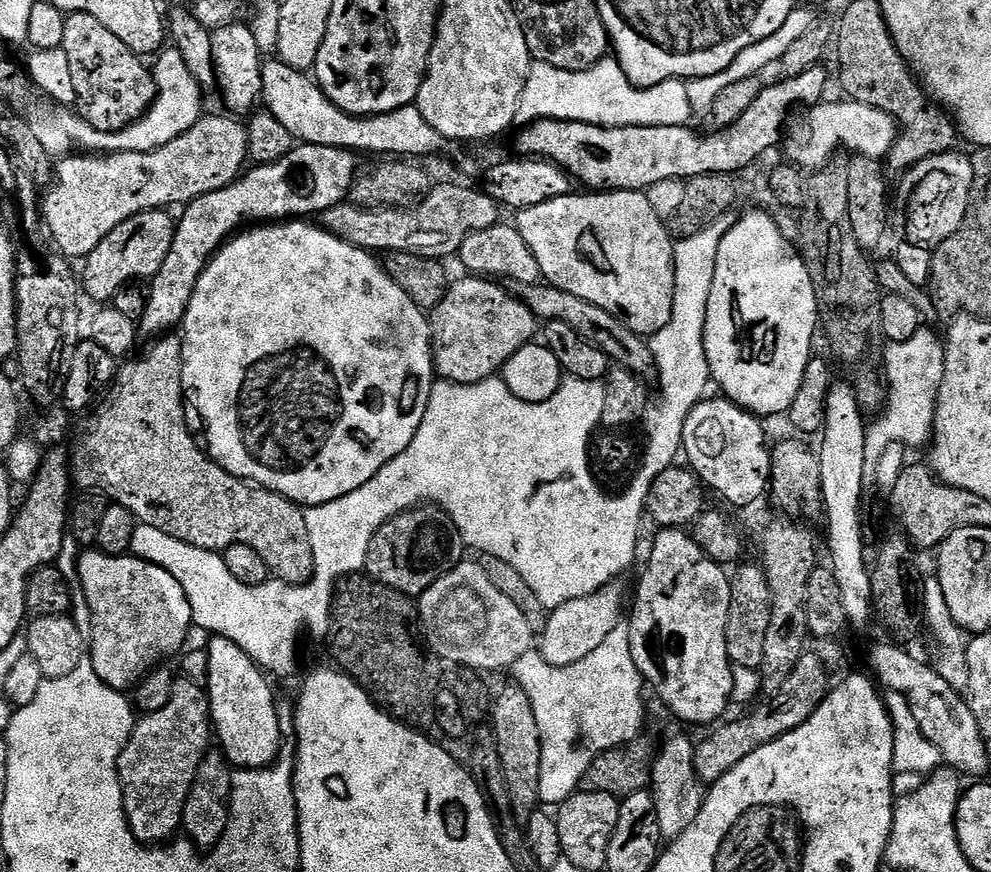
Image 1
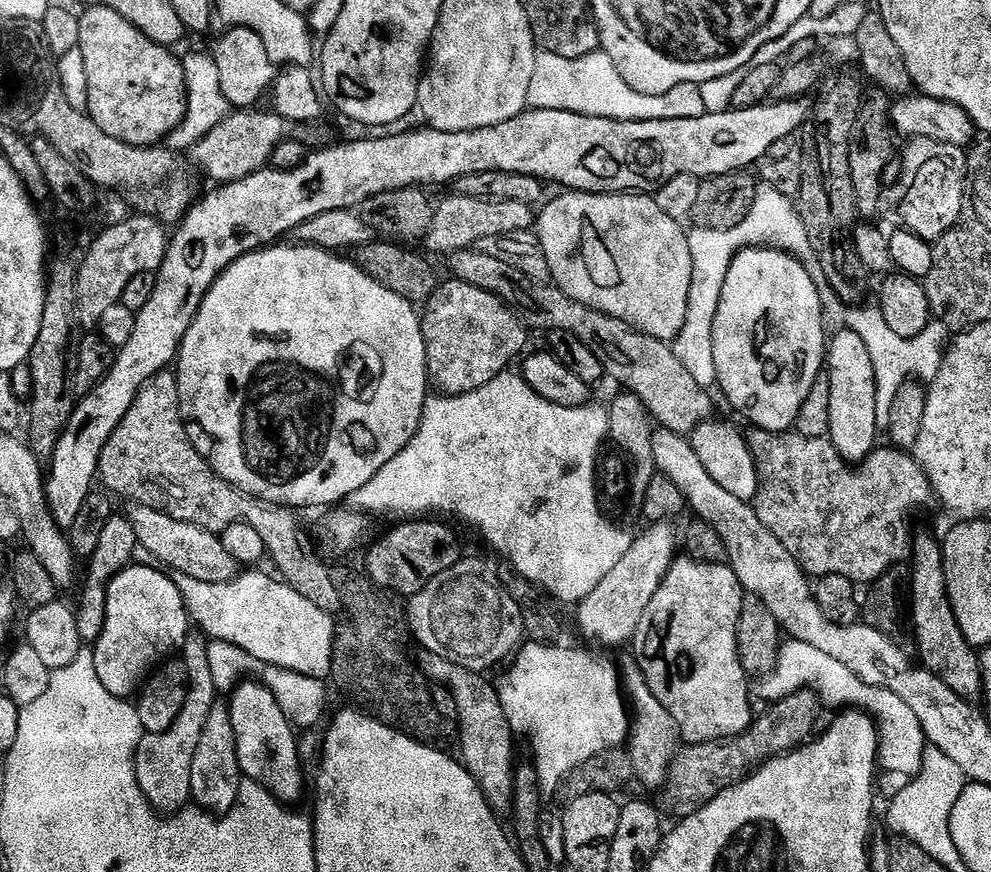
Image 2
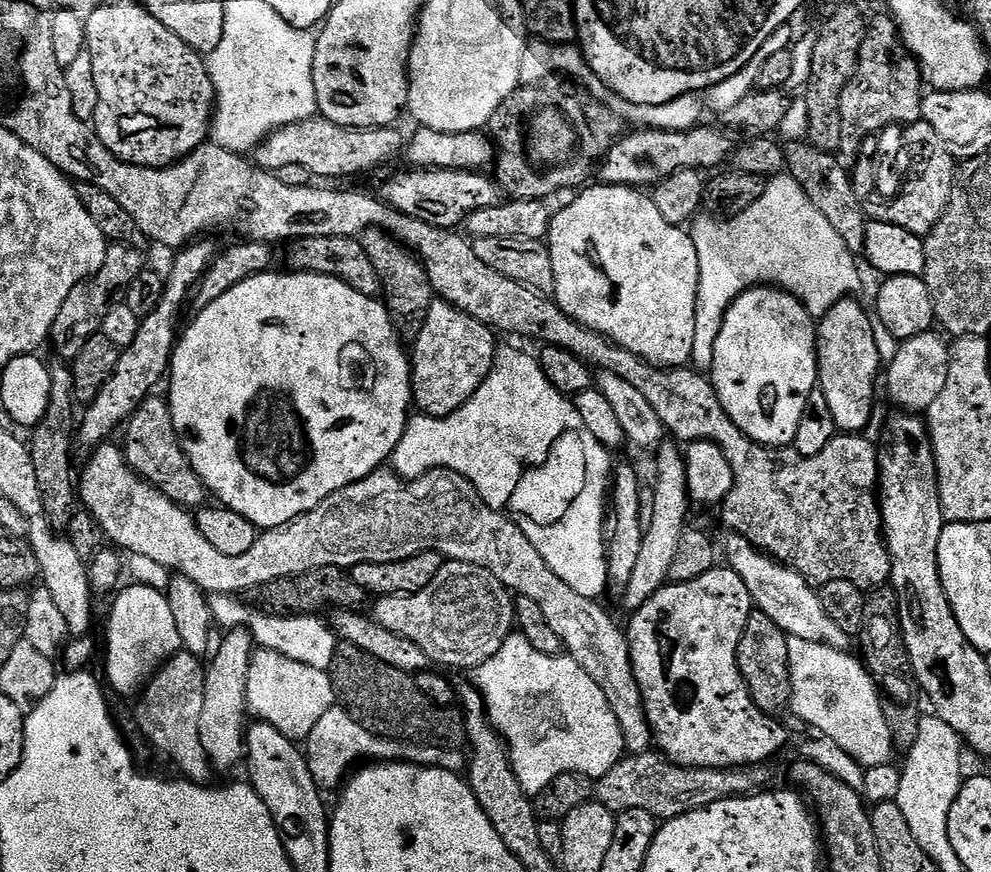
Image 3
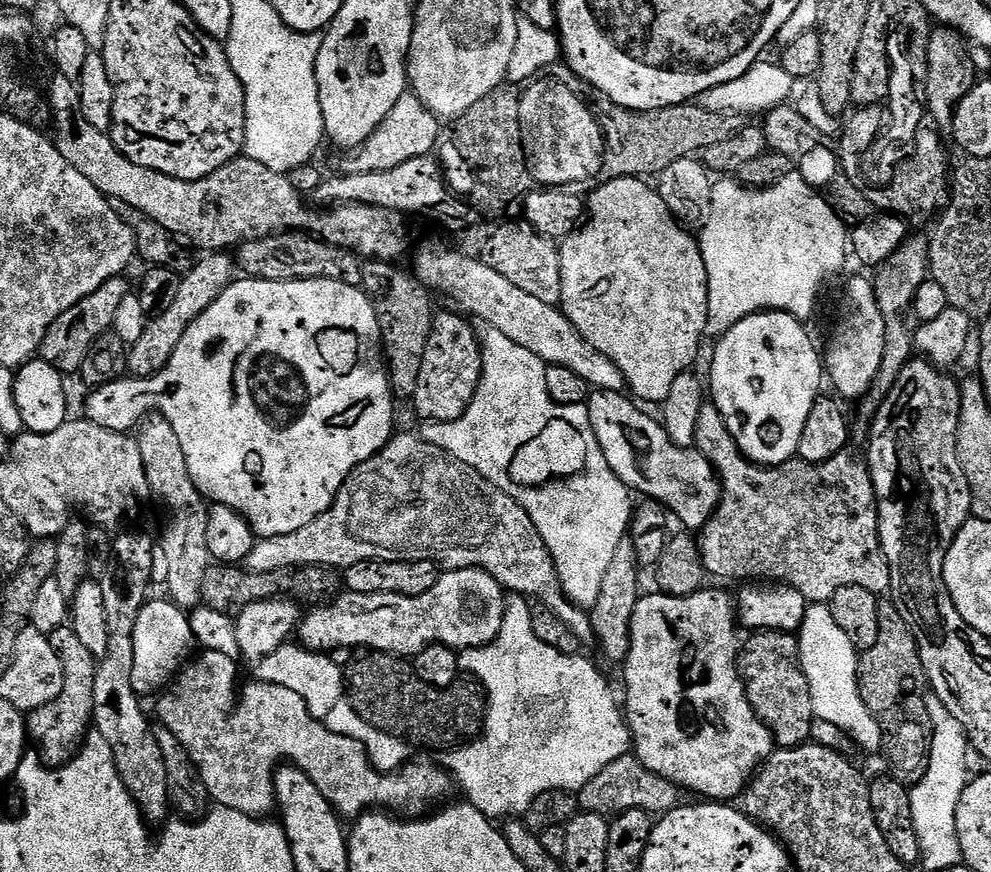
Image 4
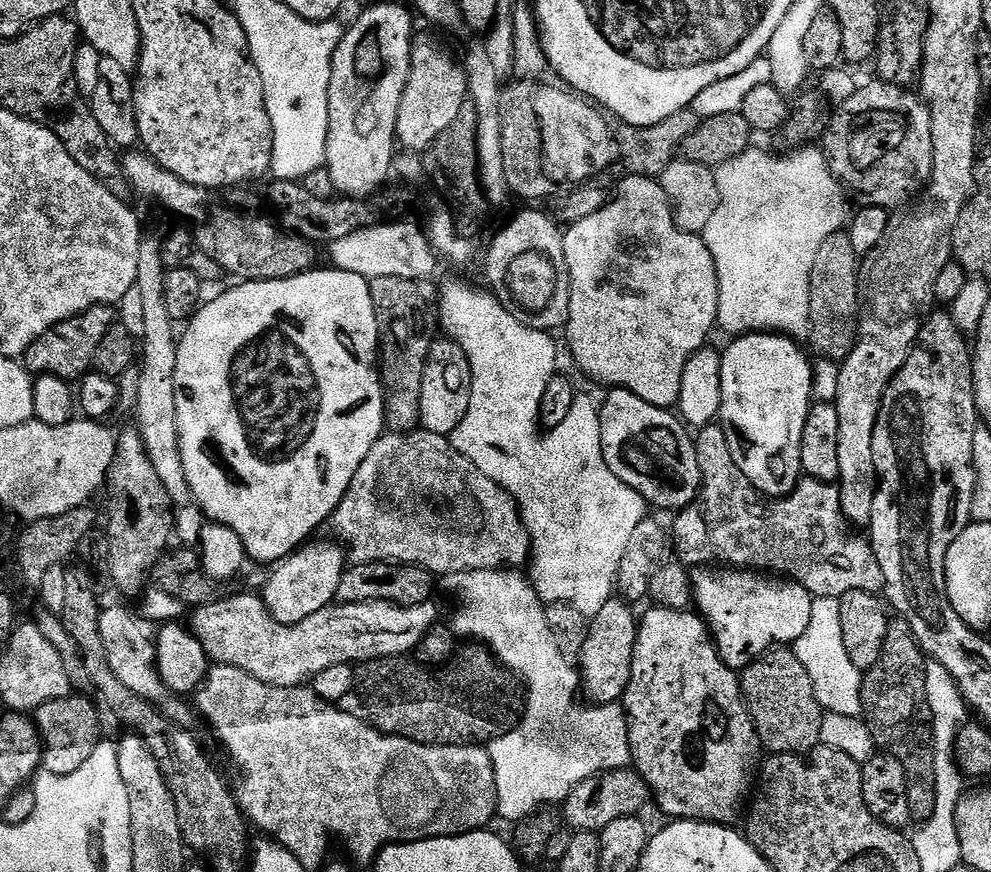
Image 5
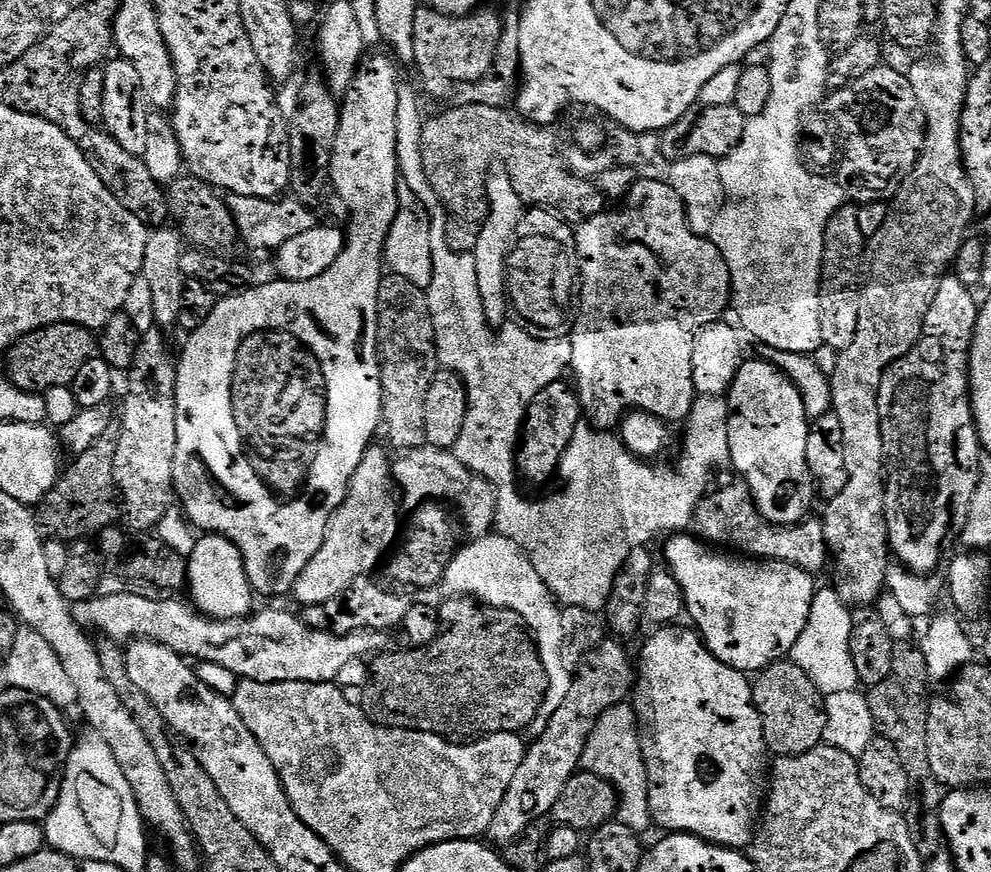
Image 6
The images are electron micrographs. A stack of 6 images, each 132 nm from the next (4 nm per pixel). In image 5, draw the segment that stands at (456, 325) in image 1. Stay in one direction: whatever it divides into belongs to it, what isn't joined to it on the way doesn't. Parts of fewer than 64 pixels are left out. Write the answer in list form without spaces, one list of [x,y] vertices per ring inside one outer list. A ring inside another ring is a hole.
[[[447,338],[433,340],[426,366],[422,370],[420,428],[430,434],[451,437],[452,432],[458,430],[462,418],[466,418],[466,410],[470,410],[471,393],[472,371],[462,346]]]

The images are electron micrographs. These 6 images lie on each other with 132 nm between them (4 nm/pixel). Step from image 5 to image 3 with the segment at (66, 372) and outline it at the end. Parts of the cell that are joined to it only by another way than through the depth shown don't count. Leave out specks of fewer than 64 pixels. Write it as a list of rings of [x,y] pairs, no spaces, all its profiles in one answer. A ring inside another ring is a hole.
[[[127,242],[113,243],[106,254],[106,262],[102,262],[102,270],[70,290],[66,302],[62,302],[62,310],[58,310],[58,318],[54,318],[50,337],[50,344],[56,347],[56,352],[60,355],[57,357],[61,361],[71,362],[78,350],[82,350],[82,346],[86,346],[86,342],[90,342],[90,338],[103,329],[108,309],[128,291],[130,282],[134,282],[134,278],[145,271],[146,264],[140,251],[139,247]]]

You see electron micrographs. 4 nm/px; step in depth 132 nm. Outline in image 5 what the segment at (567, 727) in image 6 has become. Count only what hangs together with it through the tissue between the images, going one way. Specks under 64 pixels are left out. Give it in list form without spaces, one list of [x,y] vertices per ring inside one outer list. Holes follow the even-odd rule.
[[[613,596],[598,614],[591,617],[585,640],[578,649],[580,683],[583,695],[588,695],[593,705],[614,704],[623,701],[624,692],[630,686],[630,674],[634,666],[634,646],[638,618],[626,600]]]

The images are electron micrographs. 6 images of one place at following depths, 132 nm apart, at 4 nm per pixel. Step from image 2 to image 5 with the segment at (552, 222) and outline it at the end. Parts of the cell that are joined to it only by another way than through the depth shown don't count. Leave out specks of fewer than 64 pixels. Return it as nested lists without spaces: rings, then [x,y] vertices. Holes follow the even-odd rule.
[[[651,176],[623,177],[624,181],[616,188],[616,196],[609,199],[598,210],[598,214],[590,214],[590,218],[582,218],[582,222],[567,225],[564,232],[566,246],[566,266],[570,270],[570,318],[566,325],[568,332],[568,348],[574,359],[580,363],[580,368],[592,380],[600,384],[608,384],[612,388],[625,388],[638,398],[650,402],[659,408],[675,409],[680,403],[682,394],[682,370],[686,370],[686,362],[698,349],[709,343],[708,335],[712,328],[717,327],[718,314],[718,270],[714,262],[706,255],[703,235],[695,232],[683,232],[672,216],[672,204],[666,198],[659,179]]]

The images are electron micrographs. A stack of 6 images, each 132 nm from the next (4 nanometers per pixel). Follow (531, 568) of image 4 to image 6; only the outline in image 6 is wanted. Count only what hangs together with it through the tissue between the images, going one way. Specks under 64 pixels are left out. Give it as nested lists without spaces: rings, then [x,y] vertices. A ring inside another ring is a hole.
[[[425,446],[422,448],[407,449],[403,454],[397,456],[400,457],[395,457],[395,459],[392,460],[392,478],[405,505],[408,503],[412,504],[411,506],[419,506],[431,501],[433,498],[440,502],[453,500],[453,502],[460,507],[461,514],[464,515],[464,524],[468,527],[469,537],[479,538],[489,535],[489,533],[493,531],[492,523],[495,525],[498,520],[498,513],[496,511],[496,488],[485,476],[471,472],[467,466],[458,459],[455,451],[447,448]]]

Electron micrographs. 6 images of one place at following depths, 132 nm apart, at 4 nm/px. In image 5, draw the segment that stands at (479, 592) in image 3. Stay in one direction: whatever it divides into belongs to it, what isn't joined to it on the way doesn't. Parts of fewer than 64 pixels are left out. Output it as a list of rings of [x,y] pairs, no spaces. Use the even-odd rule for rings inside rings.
[[[232,596],[229,600],[213,599],[211,604],[204,604],[191,613],[190,631],[200,640],[202,650],[206,650],[209,661],[216,664],[234,666],[238,670],[246,670],[254,678],[266,682],[270,686],[283,688],[299,688],[314,681],[332,666],[339,664],[355,665],[357,662],[378,660],[387,656],[407,657],[415,653],[423,638],[438,623],[435,603],[429,602],[403,608],[400,604],[391,604],[374,600],[371,604],[333,603],[318,610],[318,614],[310,614],[297,624],[283,624],[268,613],[263,599],[256,596]]]

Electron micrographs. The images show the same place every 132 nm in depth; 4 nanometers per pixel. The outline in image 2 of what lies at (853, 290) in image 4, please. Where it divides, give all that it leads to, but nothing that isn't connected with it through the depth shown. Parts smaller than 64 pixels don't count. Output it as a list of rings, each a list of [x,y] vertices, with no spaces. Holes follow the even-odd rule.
[[[840,330],[836,337],[826,344],[826,375],[830,382],[830,430],[827,439],[838,450],[838,454],[849,462],[865,460],[872,449],[877,447],[876,440],[876,379],[874,378],[874,362],[870,362],[870,350],[866,350],[866,342],[858,338],[858,334]]]

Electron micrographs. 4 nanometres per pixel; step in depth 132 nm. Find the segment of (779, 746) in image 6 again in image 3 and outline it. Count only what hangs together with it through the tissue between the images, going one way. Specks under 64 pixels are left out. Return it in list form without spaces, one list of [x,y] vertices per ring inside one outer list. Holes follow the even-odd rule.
[[[754,610],[746,622],[746,630],[742,630],[742,638],[738,642],[736,661],[744,684],[752,696],[752,701],[765,714],[780,714],[789,707],[792,699],[792,683],[790,682],[790,650],[788,649],[788,633],[783,632],[765,612]]]

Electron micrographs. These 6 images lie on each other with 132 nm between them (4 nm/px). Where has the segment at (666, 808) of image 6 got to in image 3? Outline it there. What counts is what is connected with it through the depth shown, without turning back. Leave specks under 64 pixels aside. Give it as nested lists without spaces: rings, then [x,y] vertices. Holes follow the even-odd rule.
[[[717,566],[690,582],[665,584],[631,613],[626,635],[632,673],[644,699],[644,712],[652,727],[655,747],[675,764],[687,768],[742,768],[763,764],[771,761],[771,756],[782,751],[790,741],[785,725],[761,712],[752,701],[736,661],[738,642],[752,611],[752,595],[746,590],[746,582],[742,582],[733,568]]]

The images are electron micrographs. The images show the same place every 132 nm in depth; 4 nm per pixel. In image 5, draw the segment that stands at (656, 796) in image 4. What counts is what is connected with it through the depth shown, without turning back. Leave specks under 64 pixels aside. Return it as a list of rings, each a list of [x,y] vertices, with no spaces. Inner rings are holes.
[[[629,766],[600,772],[597,776],[578,782],[578,786],[574,786],[572,793],[562,802],[562,820],[569,829],[599,834],[606,830],[606,826],[610,826],[610,822],[618,822],[618,818],[639,816],[649,804],[648,784],[640,777],[635,767]]]

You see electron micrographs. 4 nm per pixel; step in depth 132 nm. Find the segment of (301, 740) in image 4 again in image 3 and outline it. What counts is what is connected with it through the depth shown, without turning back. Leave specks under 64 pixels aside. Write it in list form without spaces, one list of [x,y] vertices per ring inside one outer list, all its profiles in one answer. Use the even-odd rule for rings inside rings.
[[[183,650],[171,656],[139,693],[136,704],[136,724],[140,732],[160,752],[165,752],[180,767],[185,781],[207,785],[214,775],[212,761],[200,741],[200,715],[204,697],[206,664],[193,652]]]

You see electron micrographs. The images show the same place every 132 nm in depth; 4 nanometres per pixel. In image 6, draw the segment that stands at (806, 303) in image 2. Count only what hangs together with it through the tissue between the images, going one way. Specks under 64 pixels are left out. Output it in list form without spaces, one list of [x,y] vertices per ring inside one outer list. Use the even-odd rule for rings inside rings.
[[[745,359],[726,393],[730,464],[733,469],[736,467],[740,471],[737,473],[748,484],[758,510],[768,521],[772,524],[798,524],[811,513],[808,511],[812,503],[818,500],[816,483],[812,481],[810,466],[806,466],[806,438],[810,421],[800,391],[791,378],[775,364],[764,360]]]

